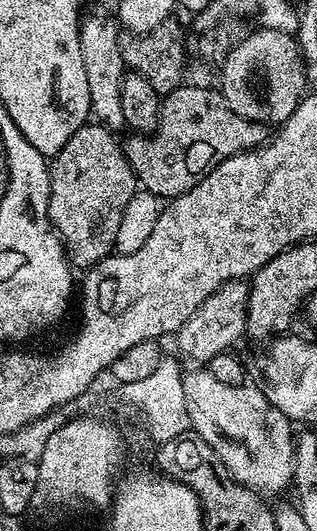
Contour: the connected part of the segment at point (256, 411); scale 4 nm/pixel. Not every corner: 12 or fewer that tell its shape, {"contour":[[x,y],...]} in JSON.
{"contour":[[204,368],[181,384],[191,431],[235,483],[286,492],[292,424],[259,387]]}

